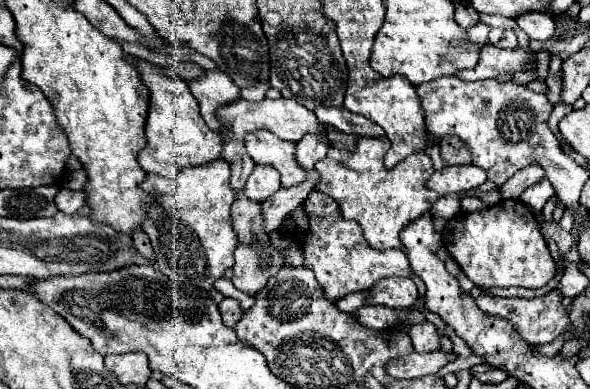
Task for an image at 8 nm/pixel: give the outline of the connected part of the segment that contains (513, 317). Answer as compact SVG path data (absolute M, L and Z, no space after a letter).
M550 291L542 297L534 297L534 299L518 299L518 297L496 297L496 295L480 295L476 299L478 307L492 315L492 317L500 317L506 319L508 323L514 325L514 329L518 331L518 335L528 343L528 345L544 345L554 341L558 335L562 335L568 329L568 317L566 317L566 309L562 307L562 295L558 291Z

